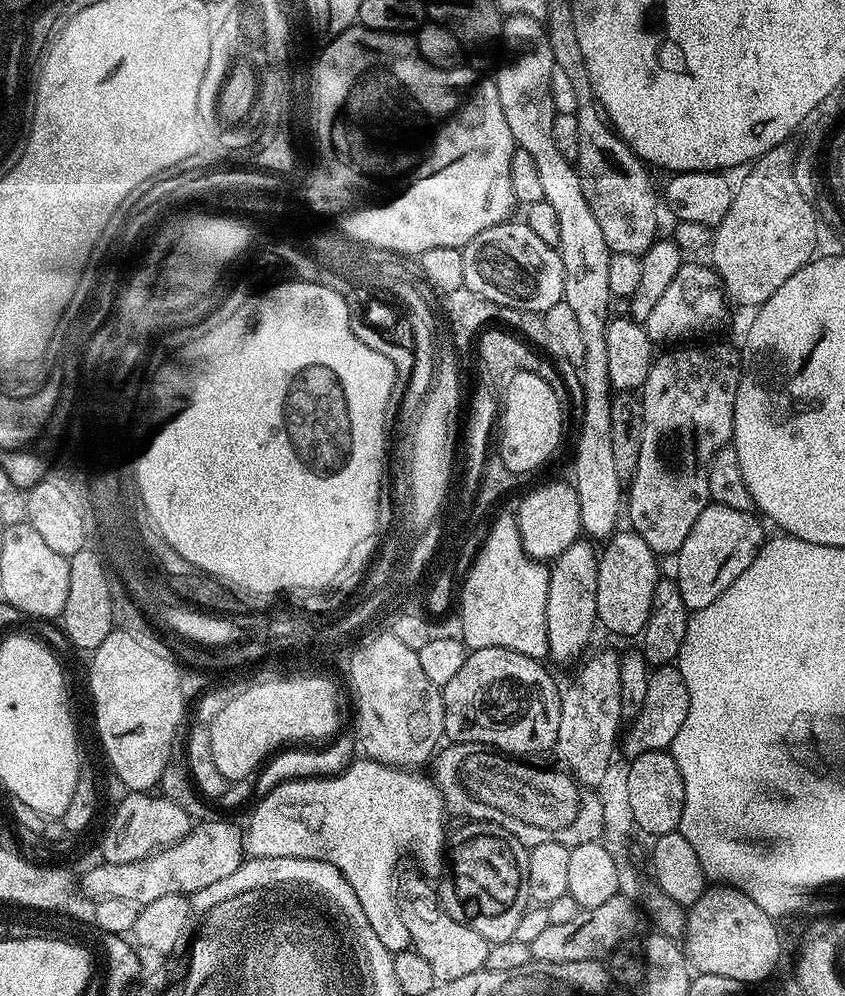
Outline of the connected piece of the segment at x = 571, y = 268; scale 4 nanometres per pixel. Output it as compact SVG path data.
M526 14L508 16L502 24L502 45L504 44L504 61L500 69L494 73L498 102L502 102L502 114L506 114L506 123L510 126L510 134L518 148L526 150L530 158L538 166L538 175L542 181L544 200L554 206L558 214L559 231L561 234L558 251L564 267L564 300L574 310L578 318L578 326L582 329L582 342L586 342L586 358L582 365L584 377L580 384L584 387L584 417L580 420L580 437L576 440L576 465L572 472L576 475L574 487L578 494L578 510L580 511L580 527L585 537L596 542L607 541L617 531L616 523L622 520L622 482L618 478L618 469L614 467L614 446L610 442L610 424L612 418L612 397L614 389L608 382L606 366L606 330L614 297L610 290L609 271L612 253L606 246L606 238L602 238L602 229L598 226L598 218L594 218L594 210L590 210L590 202L586 202L586 194L582 192L582 182L576 173L573 161L567 160L558 150L558 142L554 142L554 118L557 109L551 94L551 75L556 69L554 50L550 50L548 33L545 25Z

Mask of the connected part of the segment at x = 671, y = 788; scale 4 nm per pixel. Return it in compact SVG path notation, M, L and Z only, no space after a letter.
M671 751L644 752L627 767L627 793L635 827L644 831L648 838L677 831L682 818L682 806L686 802L686 790L682 786L678 762L674 762Z

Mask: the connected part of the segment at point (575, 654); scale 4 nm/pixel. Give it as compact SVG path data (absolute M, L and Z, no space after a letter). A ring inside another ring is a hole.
M581 538L566 546L566 550L551 561L546 590L546 638L549 661L575 665L589 651L588 643L592 640L592 631L597 631L598 628L596 611L599 561L597 545L588 538Z

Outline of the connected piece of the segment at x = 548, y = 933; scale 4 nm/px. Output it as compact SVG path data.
M617 894L602 902L602 906L581 908L570 922L550 924L540 932L532 945L533 961L542 962L586 962L587 960L603 961L611 956L614 949L621 947L624 940L636 928L637 905L625 894Z

